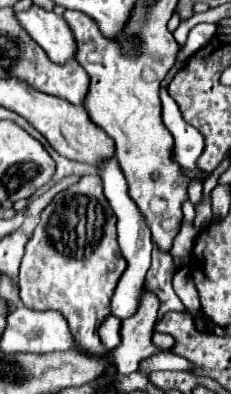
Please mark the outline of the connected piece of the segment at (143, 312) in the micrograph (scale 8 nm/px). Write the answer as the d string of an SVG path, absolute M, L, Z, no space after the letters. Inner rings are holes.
M143 289L139 311L133 317L125 319L121 325L121 345L109 351L109 361L115 363L121 375L139 371L139 363L143 359L163 351L151 341L157 309L159 309L159 299L147 289Z

